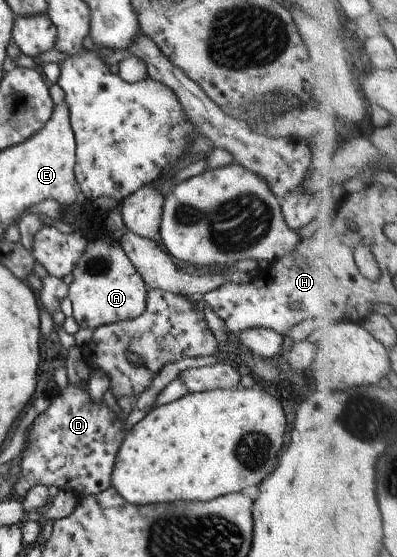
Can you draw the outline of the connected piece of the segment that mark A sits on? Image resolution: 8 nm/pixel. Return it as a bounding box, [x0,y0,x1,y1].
[67,234,147,328]

